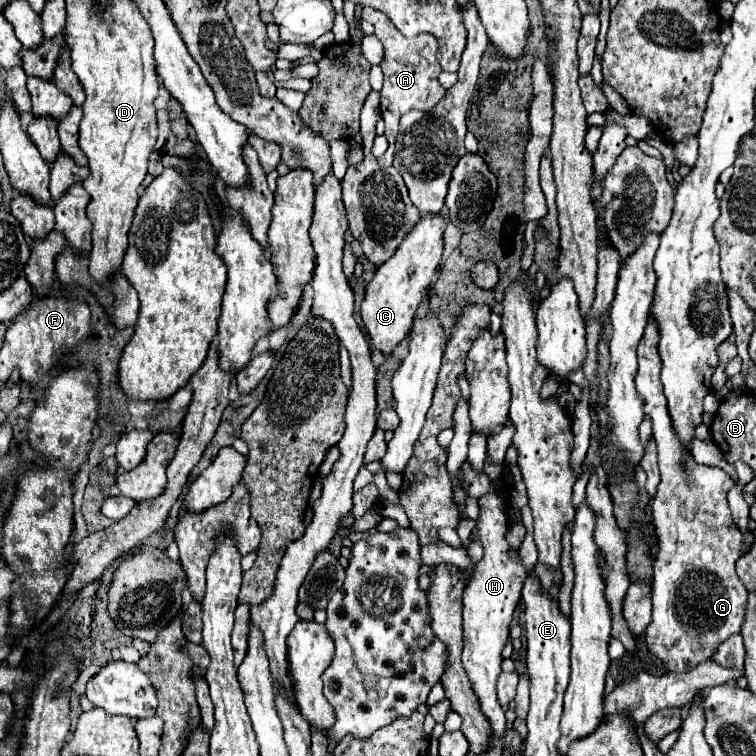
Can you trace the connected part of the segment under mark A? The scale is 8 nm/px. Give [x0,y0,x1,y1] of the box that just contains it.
[363,7,447,167]

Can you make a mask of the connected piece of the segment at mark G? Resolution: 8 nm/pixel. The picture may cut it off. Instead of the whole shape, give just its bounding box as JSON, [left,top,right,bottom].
[635,323,749,671]

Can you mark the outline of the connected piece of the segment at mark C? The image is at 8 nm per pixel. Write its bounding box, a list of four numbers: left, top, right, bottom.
[361,213,445,355]

